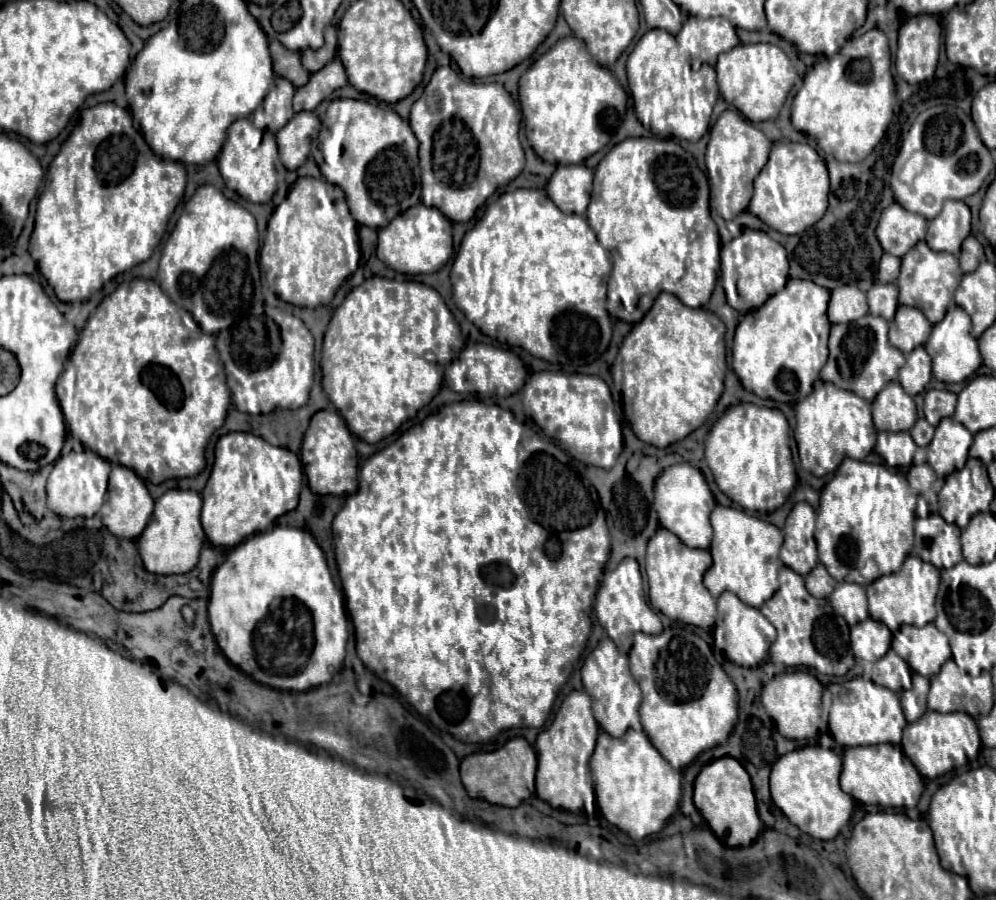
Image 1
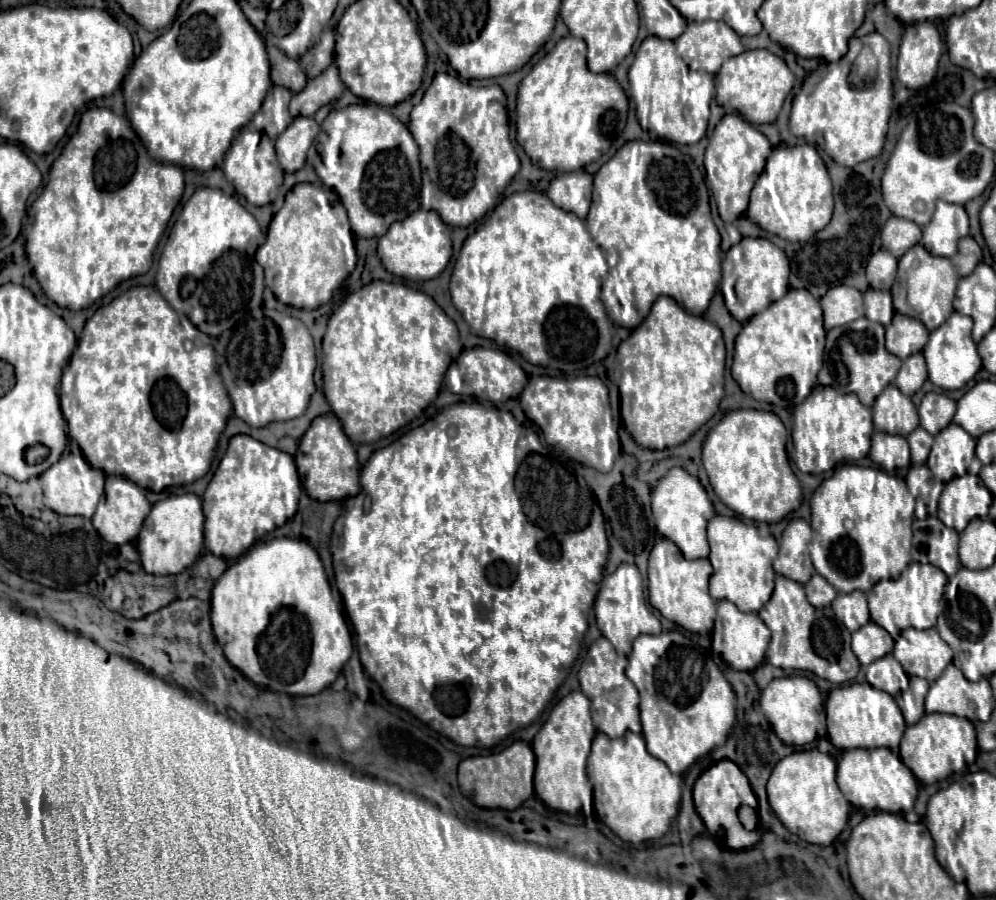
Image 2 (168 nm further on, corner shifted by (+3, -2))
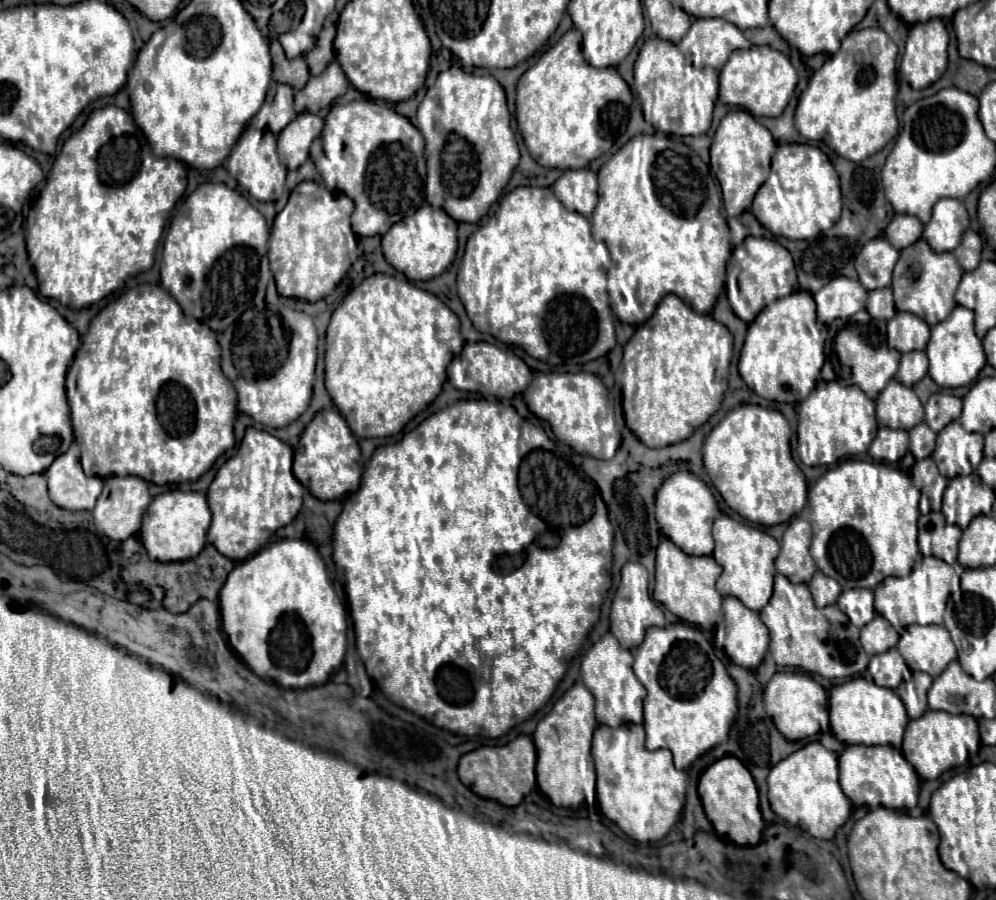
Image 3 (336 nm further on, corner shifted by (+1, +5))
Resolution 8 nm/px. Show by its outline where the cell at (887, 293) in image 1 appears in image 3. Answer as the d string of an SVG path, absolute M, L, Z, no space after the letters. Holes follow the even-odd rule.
M874 289L874 293L870 293L868 303L866 303L866 311L874 317L874 319L890 319L896 315L896 307L894 307L894 299L890 289Z

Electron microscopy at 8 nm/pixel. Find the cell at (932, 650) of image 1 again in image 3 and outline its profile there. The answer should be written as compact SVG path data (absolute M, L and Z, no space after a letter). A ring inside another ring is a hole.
M910 625L896 645L912 671L938 677L956 659L956 647L944 625Z

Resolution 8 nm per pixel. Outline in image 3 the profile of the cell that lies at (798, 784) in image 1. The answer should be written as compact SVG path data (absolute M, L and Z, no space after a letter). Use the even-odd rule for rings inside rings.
M812 741L802 749L790 753L770 769L768 799L772 811L794 827L810 833L816 839L832 839L836 829L846 823L852 811L850 799L838 785L838 755L828 751L822 743Z

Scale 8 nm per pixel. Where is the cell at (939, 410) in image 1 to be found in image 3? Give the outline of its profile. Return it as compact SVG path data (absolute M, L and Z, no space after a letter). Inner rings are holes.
M934 393L934 395L930 395L924 409L926 409L926 423L930 425L930 429L940 431L950 421L960 417L962 401L948 393Z

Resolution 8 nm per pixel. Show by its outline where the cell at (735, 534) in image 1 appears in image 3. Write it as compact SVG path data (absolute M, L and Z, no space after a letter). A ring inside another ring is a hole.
M720 515L714 521L712 535L716 541L712 555L718 561L718 565L722 565L722 575L716 581L718 593L724 597L734 595L748 609L760 611L772 597L772 581L774 581L774 573L776 573L774 559L780 551L778 541L772 535L768 535L756 527L730 519L728 515Z

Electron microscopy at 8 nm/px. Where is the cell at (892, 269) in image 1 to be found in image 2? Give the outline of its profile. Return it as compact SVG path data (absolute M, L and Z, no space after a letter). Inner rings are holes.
M882 248L880 252L874 252L866 262L866 280L870 288L890 290L896 276L896 264L898 260L888 250Z

